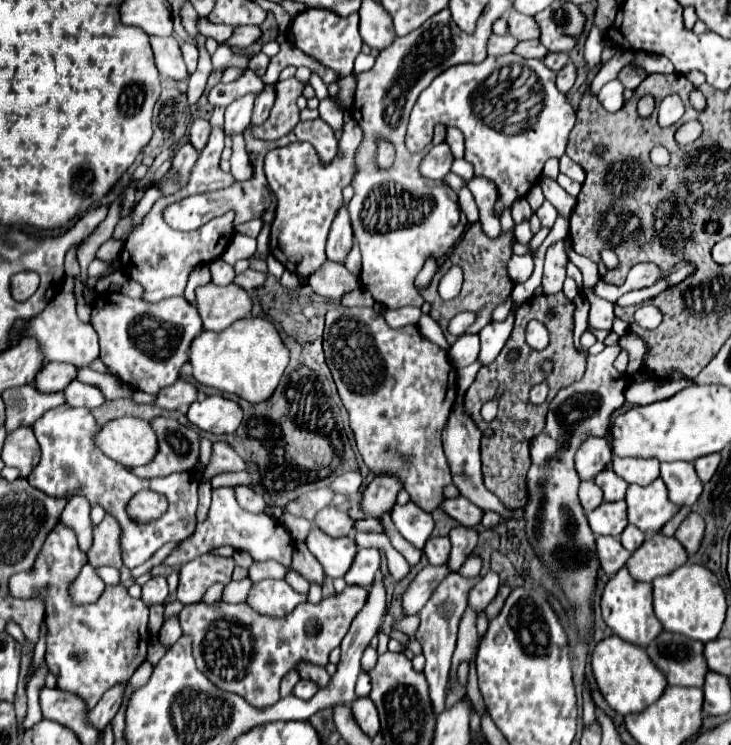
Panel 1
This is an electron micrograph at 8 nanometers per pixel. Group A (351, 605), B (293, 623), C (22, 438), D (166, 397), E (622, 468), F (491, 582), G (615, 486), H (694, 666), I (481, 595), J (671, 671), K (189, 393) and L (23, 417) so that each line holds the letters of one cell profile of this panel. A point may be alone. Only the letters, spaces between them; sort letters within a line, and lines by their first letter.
A B
C
D K
E
F I
G
H J
L

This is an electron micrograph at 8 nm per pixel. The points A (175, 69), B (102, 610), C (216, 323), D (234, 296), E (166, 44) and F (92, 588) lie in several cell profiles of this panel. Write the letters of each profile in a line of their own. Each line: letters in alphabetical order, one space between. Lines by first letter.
A E
B
C D
F

